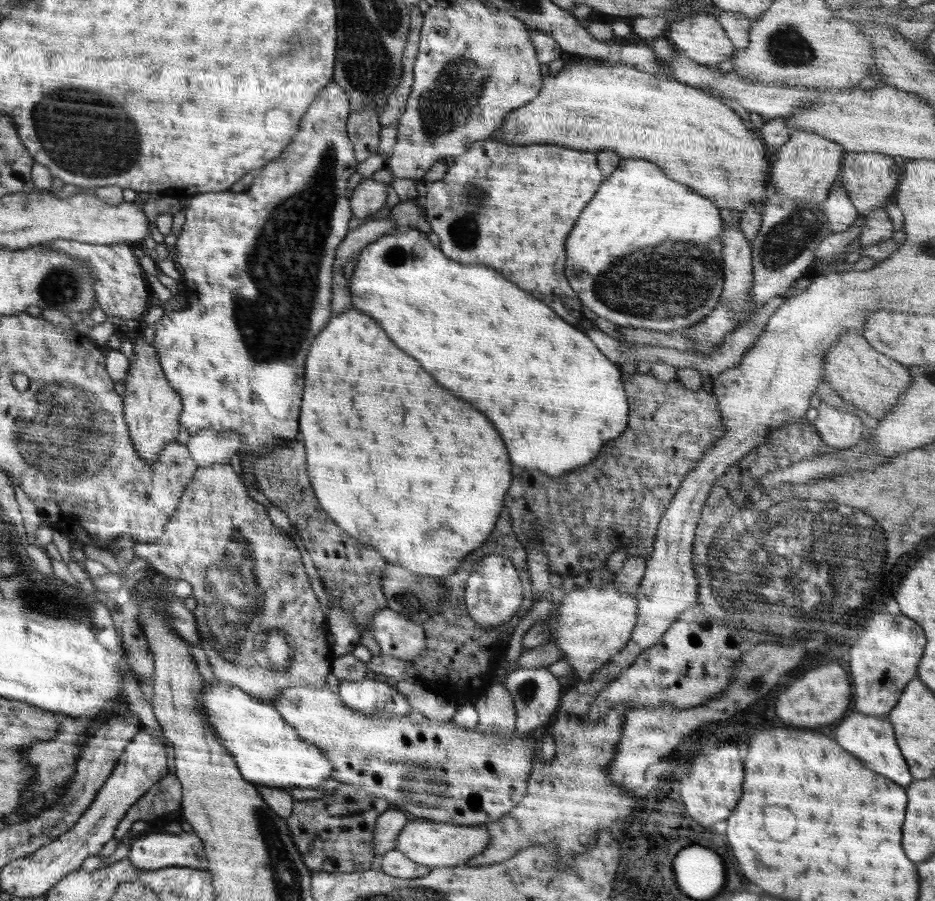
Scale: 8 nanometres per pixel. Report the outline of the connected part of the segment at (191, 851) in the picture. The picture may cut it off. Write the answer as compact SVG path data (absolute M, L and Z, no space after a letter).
M188 832L175 833L151 833L132 842L127 860L136 869L158 870L170 866L190 867L193 869L206 869L209 860L206 857L203 840L196 834Z

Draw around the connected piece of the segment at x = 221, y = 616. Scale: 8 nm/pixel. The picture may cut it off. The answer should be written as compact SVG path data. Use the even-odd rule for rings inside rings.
M230 464L199 466L162 536L154 542L136 543L133 548L134 558L144 558L173 581L180 579L191 584L197 602L193 613L201 638L198 646L208 656L213 673L221 682L239 686L265 702L274 702L281 690L290 687L325 686L326 676L331 672L332 646L326 637L329 630L324 612L304 570L300 551L270 521L267 508L248 495Z

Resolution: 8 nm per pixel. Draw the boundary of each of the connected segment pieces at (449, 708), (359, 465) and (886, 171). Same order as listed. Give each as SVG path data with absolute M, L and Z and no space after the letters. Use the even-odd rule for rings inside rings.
M400 680L393 685L408 699L410 707L424 715L425 720L446 723L456 714L458 705L450 702L443 693L428 688L421 681Z
M348 310L328 322L328 326L316 336L316 340L310 346L310 352L306 356L306 390L302 396L302 410L300 410L300 434L306 444L306 460L308 460L308 476L312 482L312 488L320 507L326 512L336 526L339 526L346 534L378 550L390 564L398 564L406 570L412 570L416 574L426 574L429 577L443 577L454 574L460 562L480 548L484 540L490 536L500 510L502 510L502 500L504 494L510 486L512 474L510 474L510 460L508 452L494 430L492 422L478 410L474 410L470 404L466 404L460 398L454 398L446 388L438 386L434 378L420 368L420 364L404 354L394 342L386 336L386 332L372 320L370 316L358 312L358 310Z
M845 151L843 154L841 166L843 187L860 216L866 216L873 210L885 208L890 204L890 196L897 190L899 183L899 172L894 165L893 157L887 154L852 151Z

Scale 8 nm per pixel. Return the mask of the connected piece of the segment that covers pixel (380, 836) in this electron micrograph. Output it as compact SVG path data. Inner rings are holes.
M391 807L376 819L373 845L377 863L383 854L395 849L396 836L409 820L410 816L406 812Z

